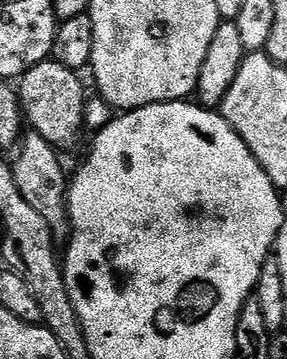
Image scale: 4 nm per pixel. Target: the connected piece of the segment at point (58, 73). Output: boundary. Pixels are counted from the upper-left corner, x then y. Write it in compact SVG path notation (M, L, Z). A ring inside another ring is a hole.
M49 59L24 73L18 85L21 104L31 128L57 149L76 144L84 129L86 89L79 77L77 70Z

